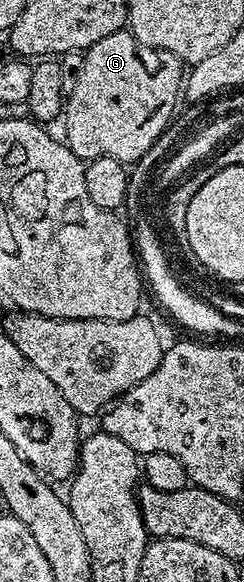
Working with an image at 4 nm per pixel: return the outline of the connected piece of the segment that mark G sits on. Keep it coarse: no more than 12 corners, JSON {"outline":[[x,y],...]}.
{"outline":[[130,31],[86,49],[65,100],[77,158],[139,161],[184,65]]}

